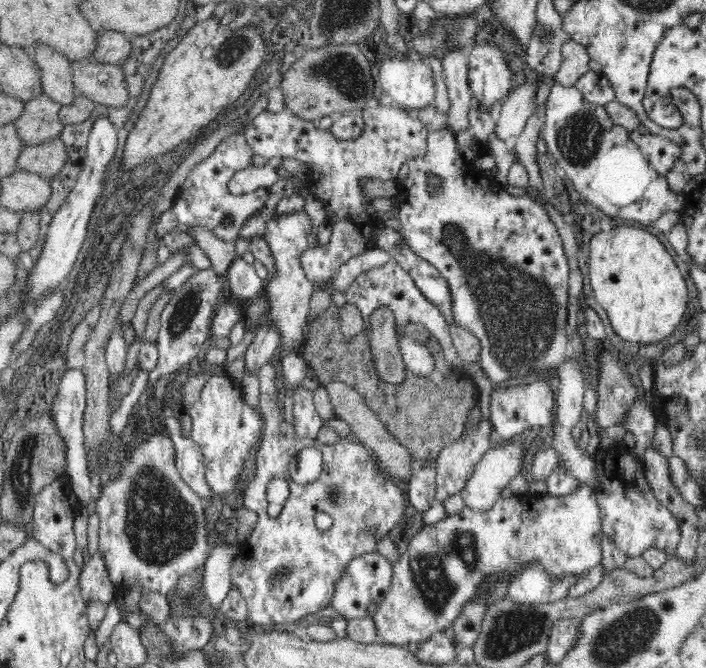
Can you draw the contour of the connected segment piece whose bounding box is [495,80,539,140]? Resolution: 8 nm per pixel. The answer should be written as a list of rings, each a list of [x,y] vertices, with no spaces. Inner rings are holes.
[[[526,80],[512,92],[510,96],[502,100],[500,106],[500,120],[496,124],[495,133],[498,138],[508,140],[508,138],[518,138],[520,132],[524,130],[536,102],[536,88],[538,82]]]

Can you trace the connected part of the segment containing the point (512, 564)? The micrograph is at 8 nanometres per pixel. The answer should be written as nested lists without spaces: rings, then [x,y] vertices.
[[[584,483],[576,488],[576,492],[566,496],[548,494],[538,498],[527,494],[501,497],[486,511],[475,511],[465,506],[460,512],[447,515],[434,525],[425,525],[412,536],[407,550],[391,563],[391,585],[372,616],[376,634],[384,644],[406,646],[412,641],[424,642],[437,632],[450,631],[462,607],[478,593],[484,595],[486,608],[506,597],[509,580],[530,561],[542,563],[554,579],[580,576],[601,564],[602,535],[596,491]]]

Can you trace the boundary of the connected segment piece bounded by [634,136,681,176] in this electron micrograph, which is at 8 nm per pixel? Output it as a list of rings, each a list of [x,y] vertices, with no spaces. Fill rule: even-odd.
[[[654,136],[652,142],[634,142],[640,147],[641,152],[650,163],[650,166],[660,175],[665,176],[673,167],[676,159],[681,158],[681,148],[668,142],[666,138]]]

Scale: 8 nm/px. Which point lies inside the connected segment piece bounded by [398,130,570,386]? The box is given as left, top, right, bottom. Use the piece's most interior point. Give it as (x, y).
(503, 258)

